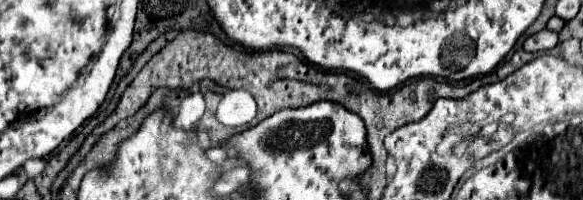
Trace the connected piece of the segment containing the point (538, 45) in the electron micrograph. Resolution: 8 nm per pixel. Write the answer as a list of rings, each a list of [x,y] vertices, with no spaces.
[[[544,29],[544,31],[532,35],[532,37],[528,37],[524,41],[524,51],[530,51],[530,53],[548,51],[548,49],[552,49],[556,45],[558,45],[558,33],[552,33],[552,31]]]

